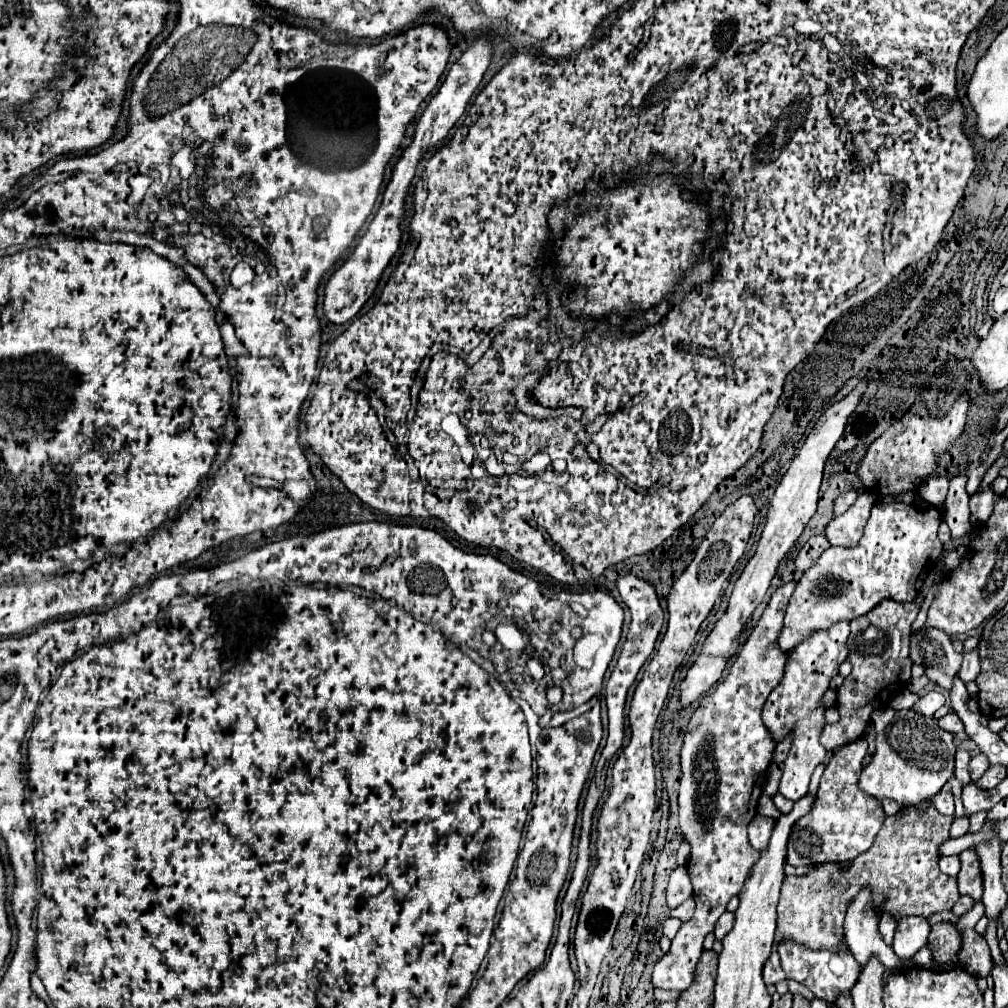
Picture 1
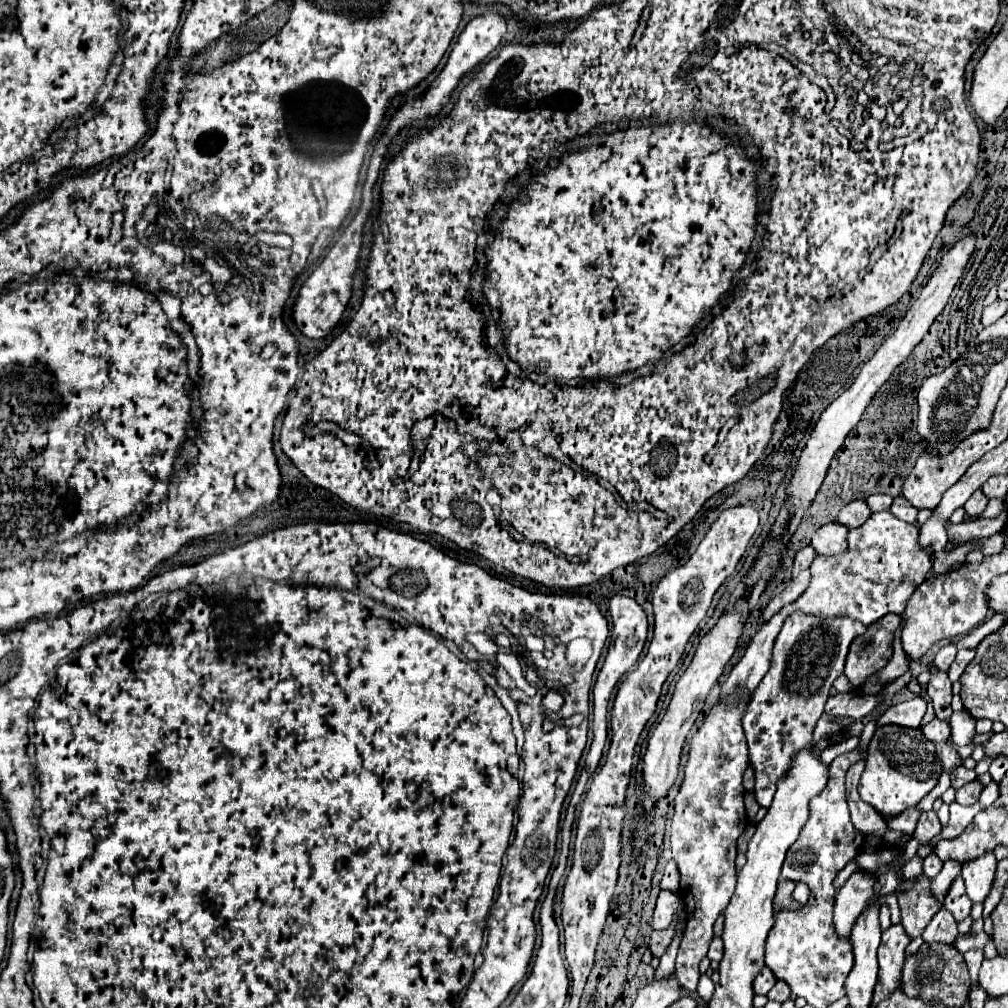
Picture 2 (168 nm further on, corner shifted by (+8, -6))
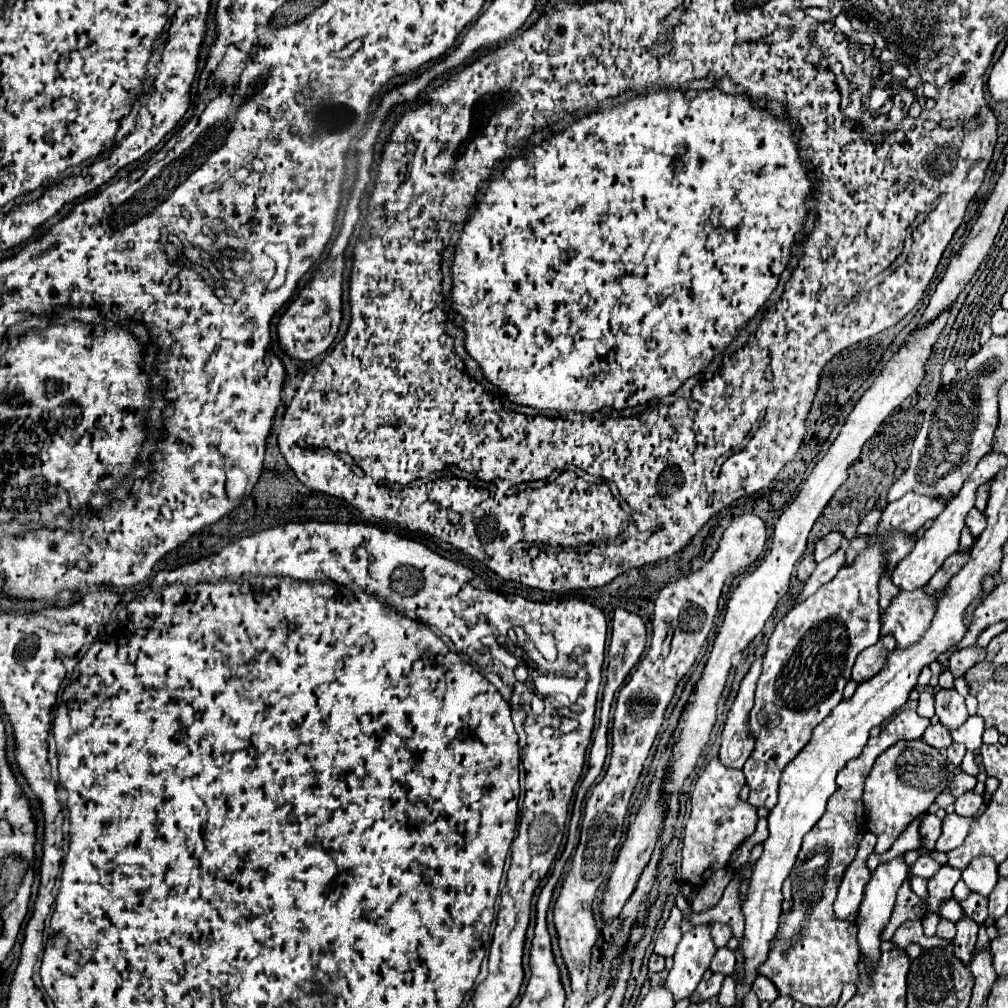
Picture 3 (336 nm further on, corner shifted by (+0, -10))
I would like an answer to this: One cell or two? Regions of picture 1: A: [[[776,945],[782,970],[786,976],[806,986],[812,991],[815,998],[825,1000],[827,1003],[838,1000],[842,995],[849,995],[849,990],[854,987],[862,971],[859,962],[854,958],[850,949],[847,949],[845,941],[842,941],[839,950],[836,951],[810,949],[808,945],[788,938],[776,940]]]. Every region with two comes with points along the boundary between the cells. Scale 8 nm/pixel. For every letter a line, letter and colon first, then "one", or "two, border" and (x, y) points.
A: one

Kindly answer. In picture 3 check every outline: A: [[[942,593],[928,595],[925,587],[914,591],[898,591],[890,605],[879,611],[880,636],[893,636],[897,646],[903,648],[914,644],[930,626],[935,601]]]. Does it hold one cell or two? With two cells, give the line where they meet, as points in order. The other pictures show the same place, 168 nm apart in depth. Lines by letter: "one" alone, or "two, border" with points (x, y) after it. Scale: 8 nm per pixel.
A: one

